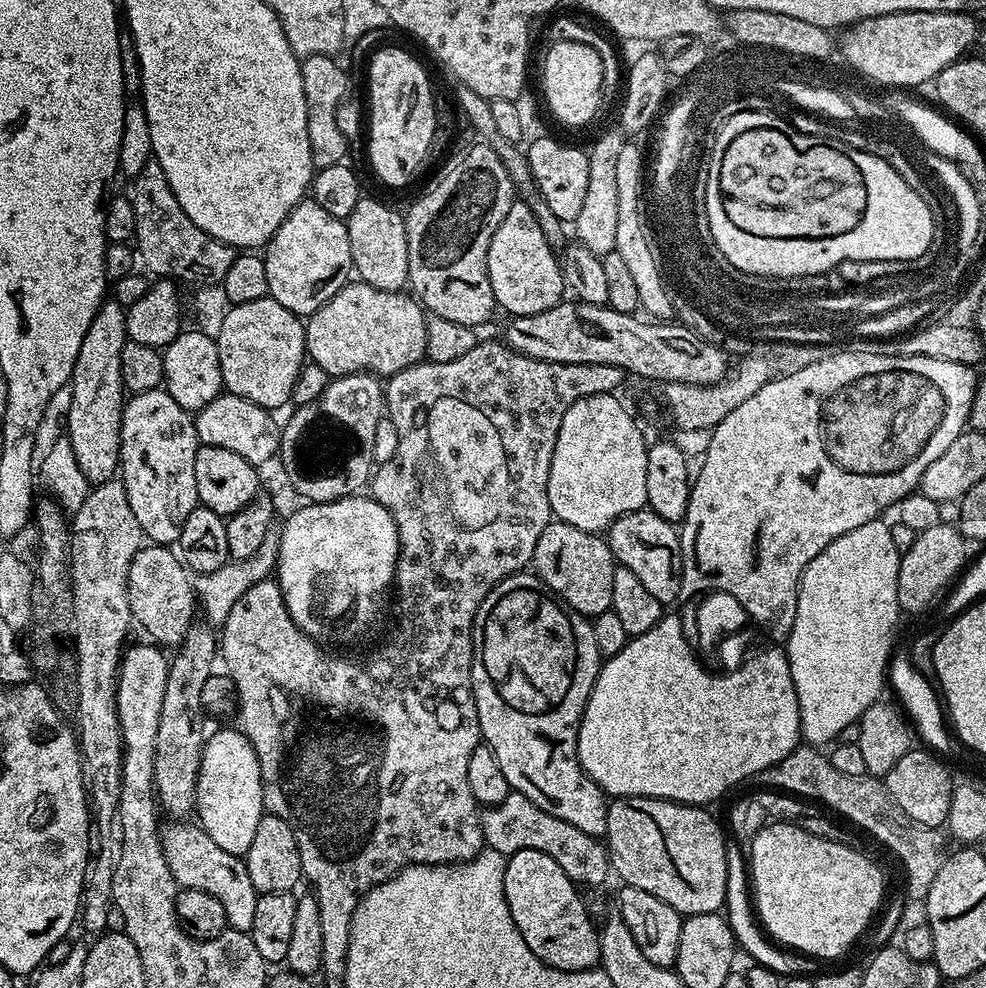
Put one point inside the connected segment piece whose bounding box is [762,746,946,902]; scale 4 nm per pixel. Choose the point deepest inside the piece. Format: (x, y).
(863, 800)

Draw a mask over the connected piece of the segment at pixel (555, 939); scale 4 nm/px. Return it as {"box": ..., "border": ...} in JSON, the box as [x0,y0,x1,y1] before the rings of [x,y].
{"box":[504,850,600,972],"border":[[[518,850],[507,857],[504,893],[514,918],[514,926],[526,938],[526,946],[538,954],[544,964],[567,972],[581,972],[600,963],[600,934],[584,908],[581,889],[542,850]]]}

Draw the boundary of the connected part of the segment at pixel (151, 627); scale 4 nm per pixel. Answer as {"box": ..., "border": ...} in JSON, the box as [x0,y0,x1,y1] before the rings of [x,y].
{"box":[128,543,198,646],"border":[[[145,543],[130,562],[128,594],[133,621],[149,632],[160,646],[179,646],[193,627],[192,615],[198,612],[198,596],[192,593],[189,569],[171,547]]]}

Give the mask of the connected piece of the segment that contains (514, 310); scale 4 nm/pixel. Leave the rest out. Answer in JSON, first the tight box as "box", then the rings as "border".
{"box":[488,202,565,316],"border":[[[514,202],[510,210],[506,210],[506,218],[498,226],[494,238],[490,242],[488,251],[488,277],[490,286],[494,290],[494,298],[501,309],[505,308],[512,316],[529,316],[538,314],[542,310],[550,310],[554,305],[561,303],[565,295],[564,273],[560,270],[560,260],[557,253],[546,242],[546,234],[538,226],[534,212],[528,204]]]}

